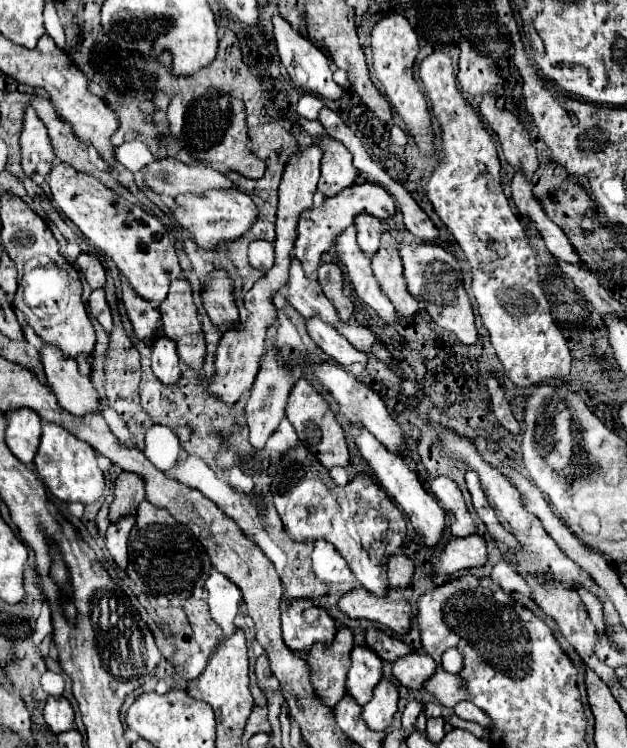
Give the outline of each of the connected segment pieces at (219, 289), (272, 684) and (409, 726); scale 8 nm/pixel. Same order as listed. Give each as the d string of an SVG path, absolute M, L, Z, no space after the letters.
M213 270L209 286L203 290L203 304L211 322L219 330L229 330L233 326L239 326L239 310L231 290L233 286L227 272Z
M265 654L257 658L255 674L257 674L257 686L259 686L261 690L277 690L277 688L279 688L279 682L275 680L275 676L273 676L271 670L269 670L269 660L267 660Z
M411 700L411 702L405 706L405 710L403 710L403 718L401 718L401 720L403 720L403 728L405 728L407 732L413 730L419 712L421 712L421 702L419 702L419 700Z

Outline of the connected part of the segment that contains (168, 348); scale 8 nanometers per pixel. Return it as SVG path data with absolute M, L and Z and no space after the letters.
M161 332L153 340L153 374L165 384L173 386L181 378L179 370L179 356L175 350L175 342L165 338Z

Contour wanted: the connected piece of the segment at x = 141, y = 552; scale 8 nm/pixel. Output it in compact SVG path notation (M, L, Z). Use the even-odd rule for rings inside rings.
M143 500L137 508L137 522L129 536L127 576L149 594L189 598L195 588L205 584L209 570L209 556L193 532L185 524L179 524L165 508Z

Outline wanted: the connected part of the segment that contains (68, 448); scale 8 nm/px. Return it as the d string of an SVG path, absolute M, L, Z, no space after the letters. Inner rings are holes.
M43 422L43 434L41 434L41 444L35 454L35 466L37 474L43 480L43 484L51 490L53 496L57 496L63 502L81 502L81 504L93 504L105 488L103 472L97 468L95 460L95 450L91 444L77 440L75 434L69 434L65 428Z

